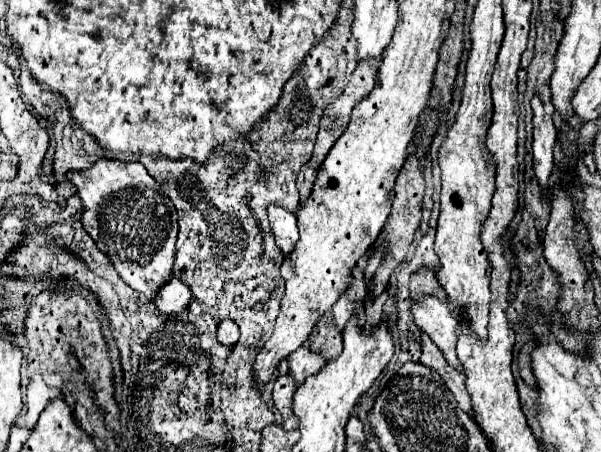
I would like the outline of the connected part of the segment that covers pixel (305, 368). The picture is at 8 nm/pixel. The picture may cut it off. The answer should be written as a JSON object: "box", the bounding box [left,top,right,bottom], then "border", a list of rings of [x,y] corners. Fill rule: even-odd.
{"box":[287,346,325,386],"border":[[[307,346],[295,350],[289,358],[287,358],[287,364],[289,364],[289,374],[293,374],[293,380],[297,386],[301,386],[305,382],[305,378],[309,376],[315,376],[323,366],[325,366],[325,360],[319,358],[317,354],[311,354]]]}

